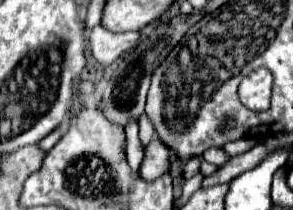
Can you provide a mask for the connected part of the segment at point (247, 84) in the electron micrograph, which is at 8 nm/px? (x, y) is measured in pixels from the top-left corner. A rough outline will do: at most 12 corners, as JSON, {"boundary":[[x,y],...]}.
{"boundary":[[260,67],[238,87],[240,101],[252,111],[266,111],[272,73]]}

